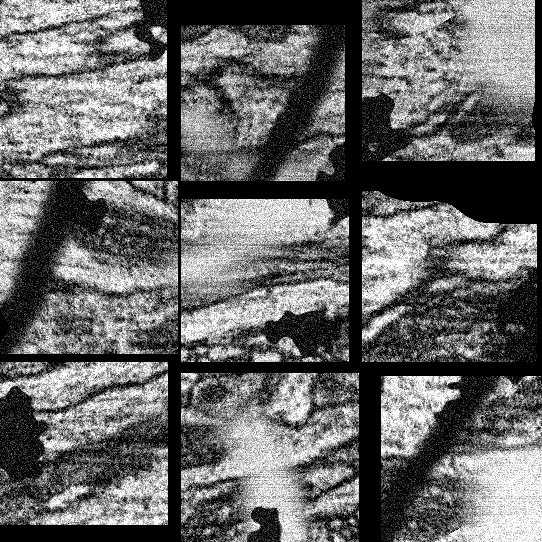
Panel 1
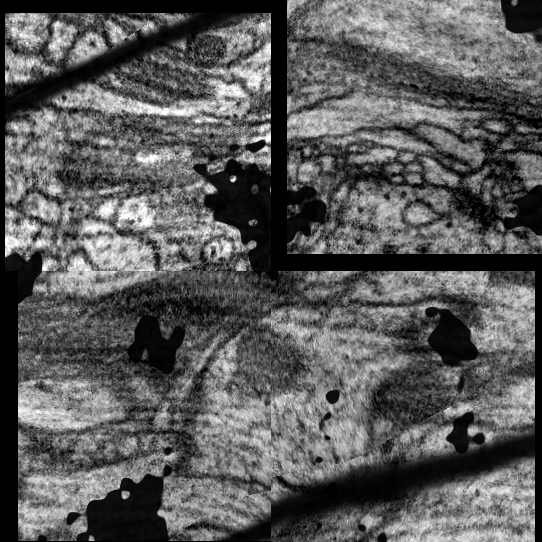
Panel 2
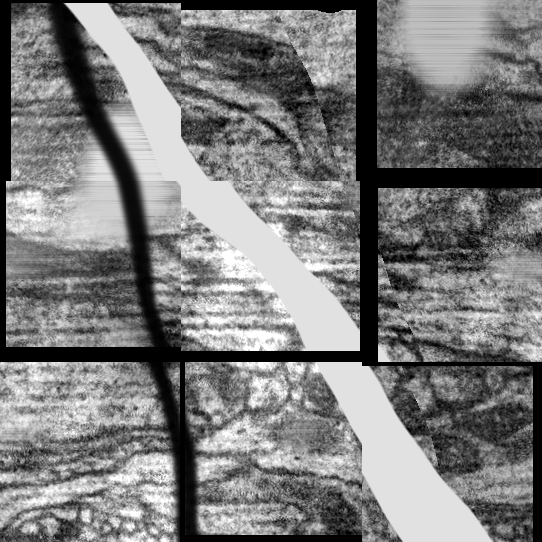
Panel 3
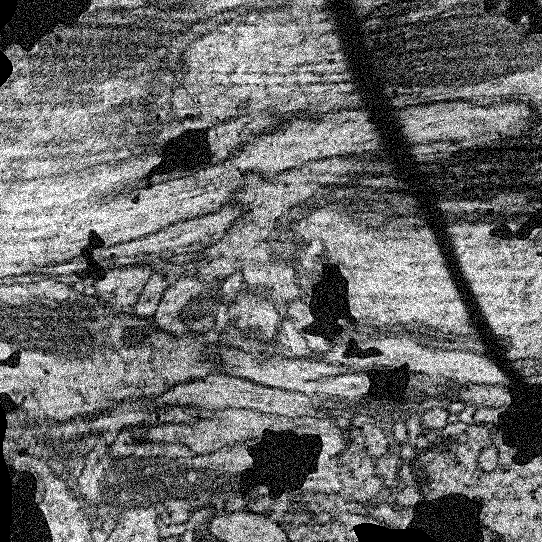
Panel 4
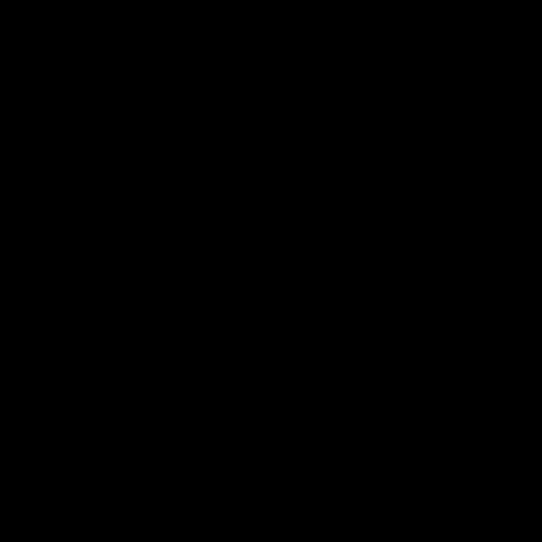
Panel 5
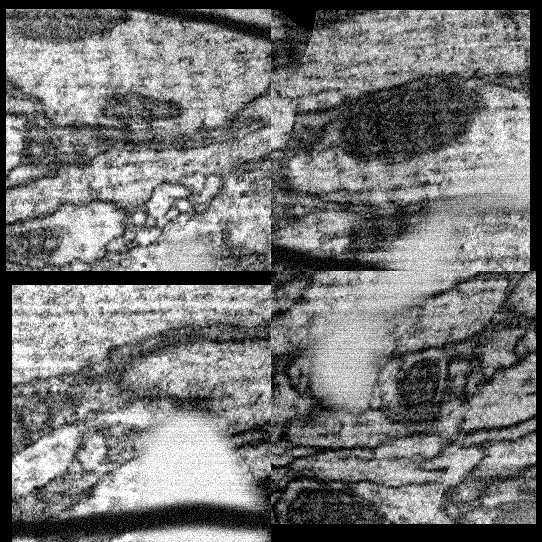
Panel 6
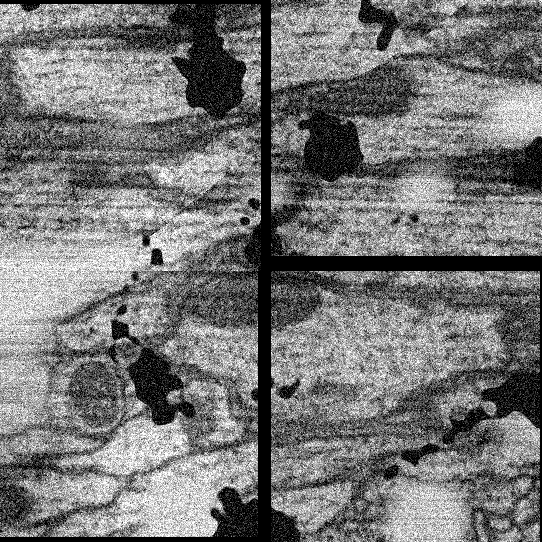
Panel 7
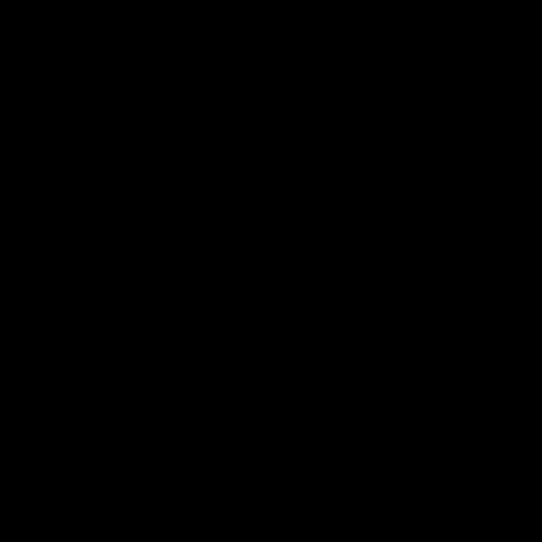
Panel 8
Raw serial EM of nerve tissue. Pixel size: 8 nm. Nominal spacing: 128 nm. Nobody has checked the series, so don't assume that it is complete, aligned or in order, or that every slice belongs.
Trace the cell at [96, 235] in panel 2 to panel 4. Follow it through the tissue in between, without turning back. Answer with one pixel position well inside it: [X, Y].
[258, 541]

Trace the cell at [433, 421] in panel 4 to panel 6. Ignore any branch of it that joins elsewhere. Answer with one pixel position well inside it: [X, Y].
[162, 200]

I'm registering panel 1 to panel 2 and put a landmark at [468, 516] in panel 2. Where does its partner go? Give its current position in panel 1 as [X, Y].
[117, 510]

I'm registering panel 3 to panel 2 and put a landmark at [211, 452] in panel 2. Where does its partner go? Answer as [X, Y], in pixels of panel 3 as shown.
[266, 196]

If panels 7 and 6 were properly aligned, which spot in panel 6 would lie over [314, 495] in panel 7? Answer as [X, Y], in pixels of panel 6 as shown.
[109, 215]

